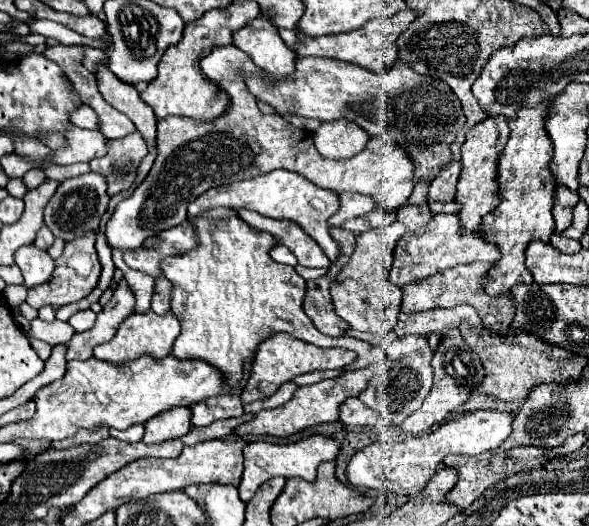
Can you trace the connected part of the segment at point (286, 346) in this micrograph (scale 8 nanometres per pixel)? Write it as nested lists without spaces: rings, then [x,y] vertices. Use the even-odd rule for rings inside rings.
[[[276,333],[276,335],[268,337],[264,343],[260,343],[260,347],[256,351],[256,357],[250,367],[250,377],[242,389],[242,403],[252,403],[258,399],[270,397],[272,393],[276,393],[280,389],[280,385],[284,385],[286,381],[292,381],[294,377],[298,377],[302,373],[310,373],[310,371],[318,371],[318,369],[342,369],[344,365],[348,365],[352,361],[354,361],[352,351],[346,351],[340,347],[322,349],[322,347],[298,341],[292,335]]]

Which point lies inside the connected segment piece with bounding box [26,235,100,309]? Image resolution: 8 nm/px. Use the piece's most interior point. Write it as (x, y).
(76, 274)

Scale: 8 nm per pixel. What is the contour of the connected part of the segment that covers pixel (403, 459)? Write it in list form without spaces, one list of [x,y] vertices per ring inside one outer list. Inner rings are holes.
[[[472,411],[462,419],[454,419],[444,423],[438,431],[414,437],[404,443],[372,443],[358,451],[348,467],[346,477],[354,487],[360,489],[386,489],[396,495],[418,495],[428,479],[436,473],[438,465],[450,453],[460,455],[480,455],[490,449],[500,447],[500,443],[512,431],[512,415],[500,411]]]

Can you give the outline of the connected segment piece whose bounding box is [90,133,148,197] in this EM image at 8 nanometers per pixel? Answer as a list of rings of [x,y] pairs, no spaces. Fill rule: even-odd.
[[[126,135],[124,139],[108,141],[108,153],[102,159],[92,159],[90,169],[106,177],[108,195],[114,197],[136,181],[138,165],[144,155],[148,155],[148,147],[142,135]]]

